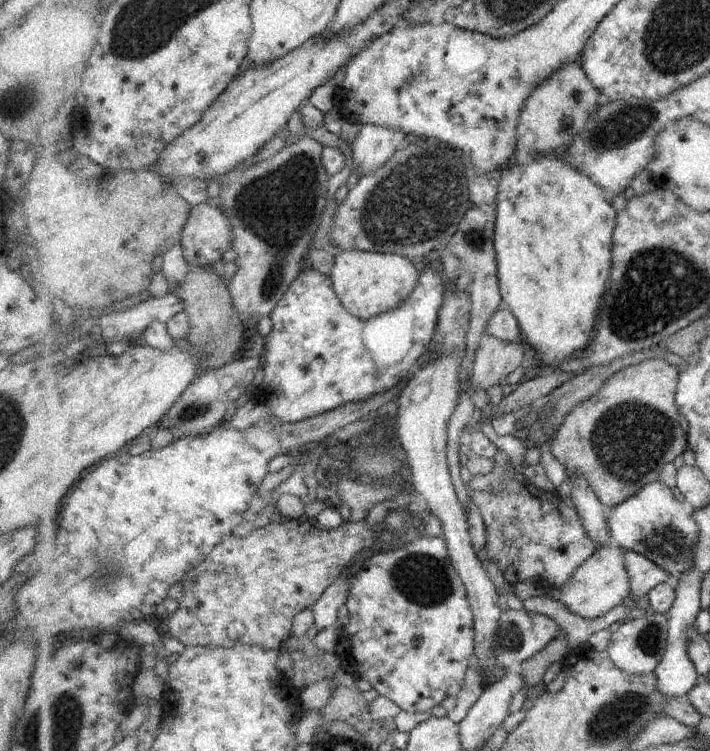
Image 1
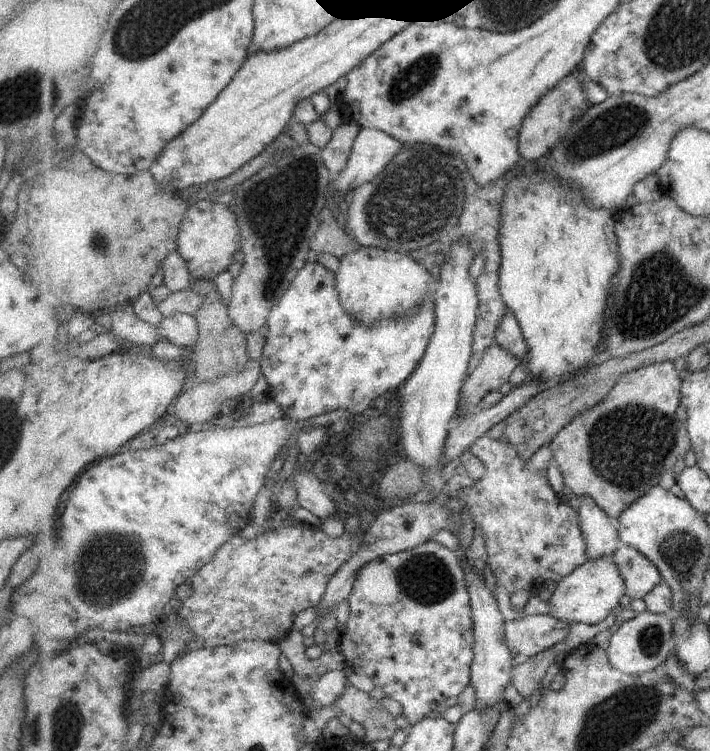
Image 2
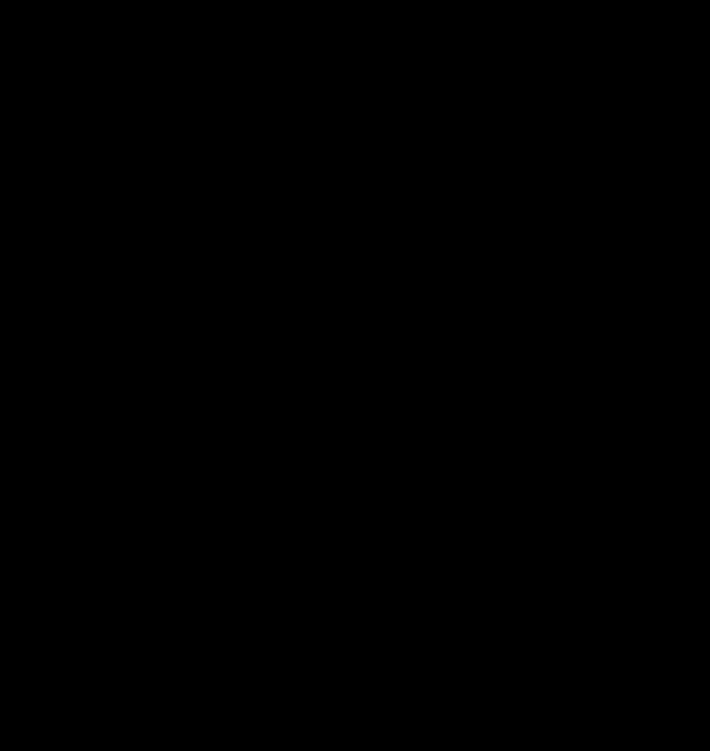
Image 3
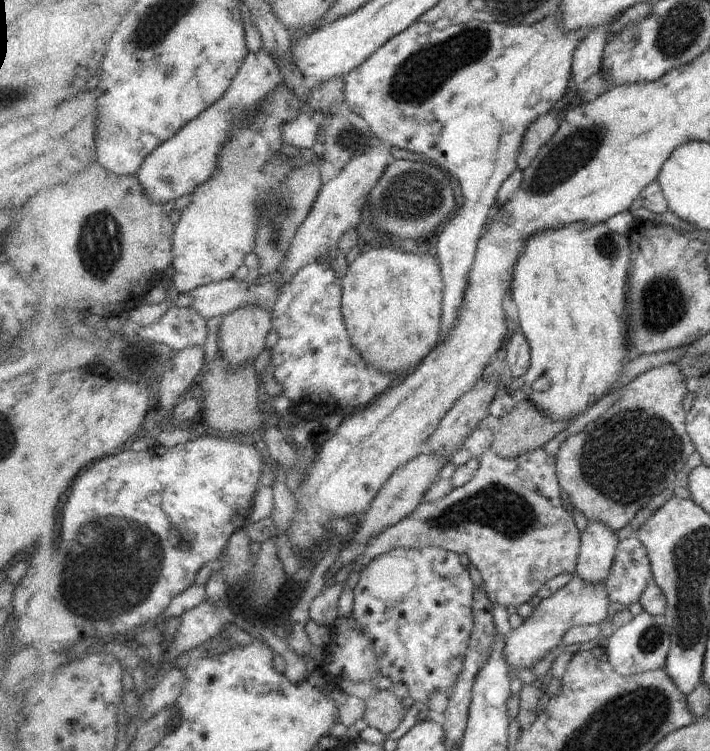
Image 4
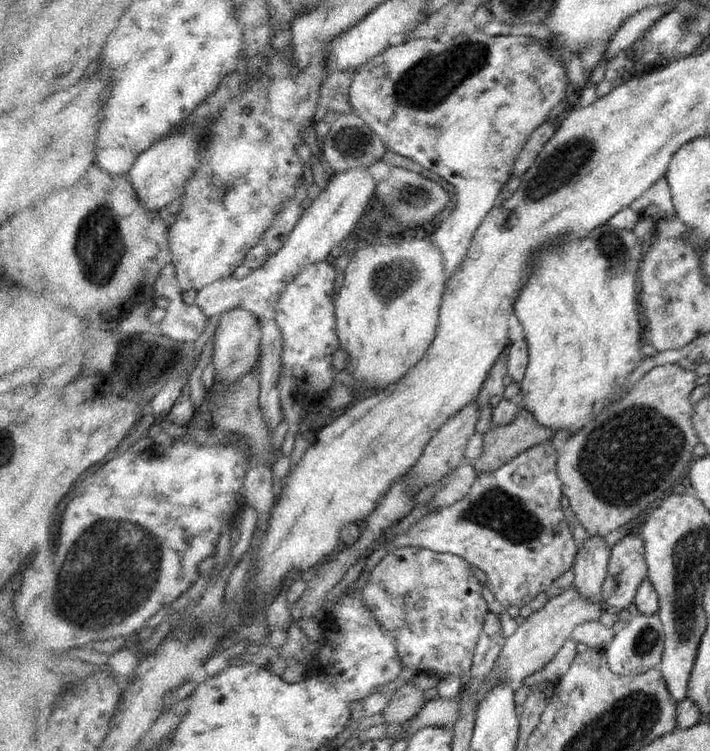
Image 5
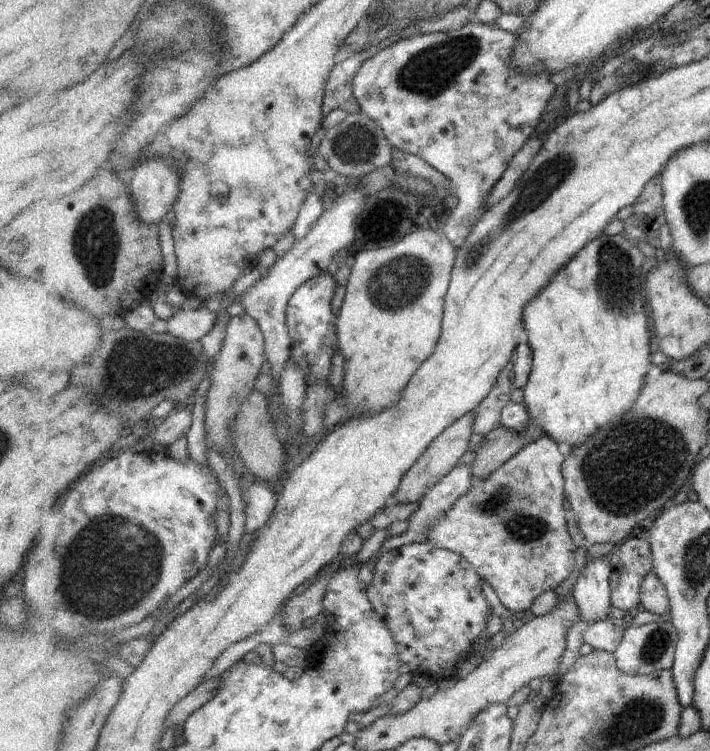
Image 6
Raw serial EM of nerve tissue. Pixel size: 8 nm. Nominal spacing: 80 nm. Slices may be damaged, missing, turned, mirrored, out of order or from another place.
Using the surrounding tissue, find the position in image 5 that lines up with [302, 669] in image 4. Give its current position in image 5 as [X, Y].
[303, 671]

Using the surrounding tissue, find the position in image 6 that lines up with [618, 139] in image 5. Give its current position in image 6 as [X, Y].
[611, 144]

